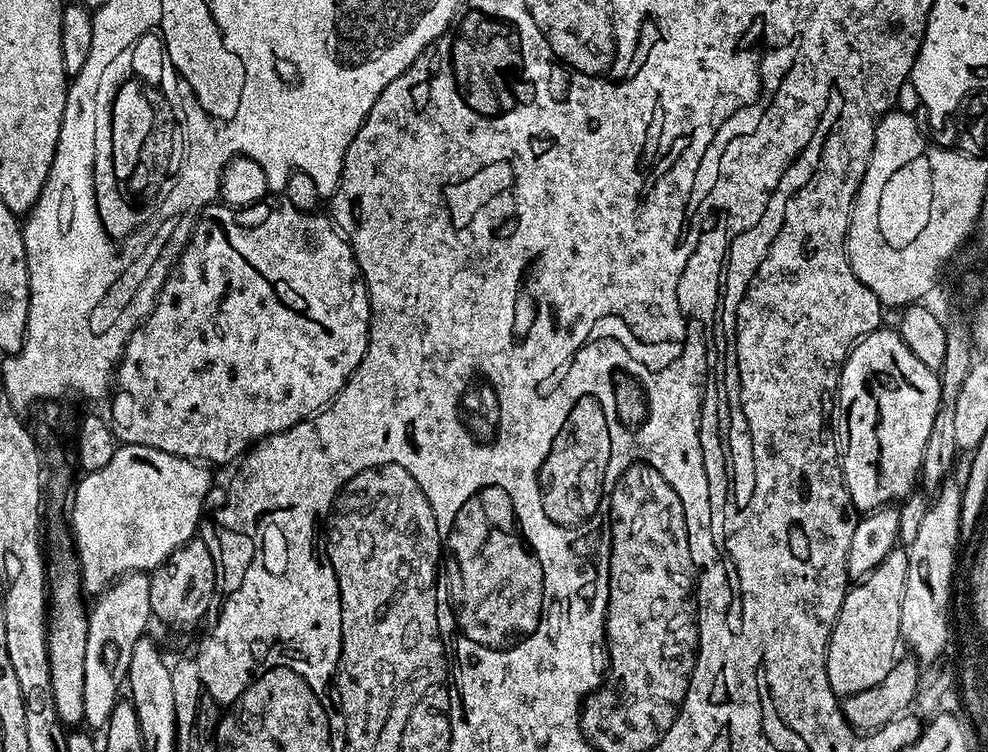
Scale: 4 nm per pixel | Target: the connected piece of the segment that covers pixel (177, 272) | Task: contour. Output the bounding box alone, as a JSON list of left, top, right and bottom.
[110,202,368,466]

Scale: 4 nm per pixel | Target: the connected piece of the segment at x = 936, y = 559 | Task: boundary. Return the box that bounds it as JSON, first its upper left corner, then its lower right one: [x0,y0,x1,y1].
[900,479,962,665]

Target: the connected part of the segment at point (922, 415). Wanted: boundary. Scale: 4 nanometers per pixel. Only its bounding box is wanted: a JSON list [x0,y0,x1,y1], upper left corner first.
[834,326,939,514]

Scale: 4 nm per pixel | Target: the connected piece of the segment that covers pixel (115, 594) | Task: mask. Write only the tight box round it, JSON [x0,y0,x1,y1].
[82,572,153,729]

